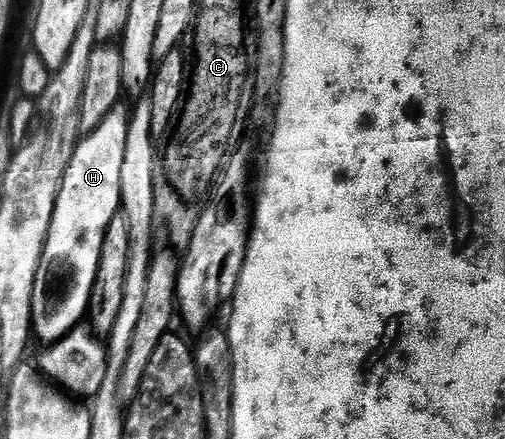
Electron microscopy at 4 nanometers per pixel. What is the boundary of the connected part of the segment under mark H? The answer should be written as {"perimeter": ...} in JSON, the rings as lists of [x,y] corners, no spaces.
{"perimeter":[[[125,105],[112,108],[97,128],[74,147],[74,155],[64,172],[32,292],[32,330],[43,338],[43,343],[60,341],[81,323],[78,322],[81,318],[83,321],[90,309],[104,232],[108,232],[108,224],[112,224],[122,204],[120,167],[124,165],[129,127]]]}

